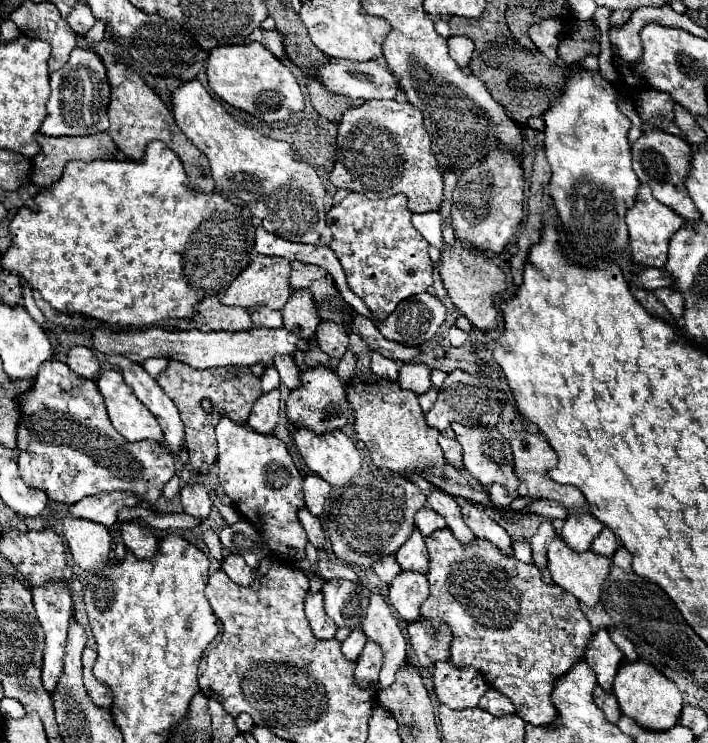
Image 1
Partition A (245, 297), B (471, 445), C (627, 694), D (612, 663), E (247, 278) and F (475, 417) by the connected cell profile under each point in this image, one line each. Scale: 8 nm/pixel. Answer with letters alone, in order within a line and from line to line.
A E
B
C
D
F

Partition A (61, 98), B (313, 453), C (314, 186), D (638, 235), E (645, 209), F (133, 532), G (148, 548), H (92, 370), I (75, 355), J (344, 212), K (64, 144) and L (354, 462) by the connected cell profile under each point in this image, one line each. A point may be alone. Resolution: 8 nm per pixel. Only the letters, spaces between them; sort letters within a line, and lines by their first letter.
A
B L
C
D E
F G
H I
J
K

